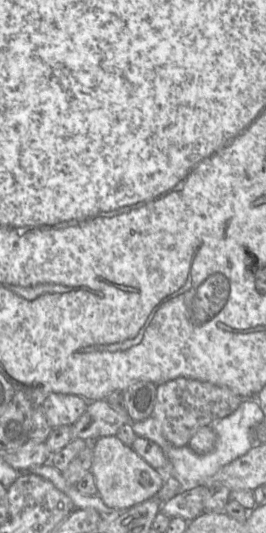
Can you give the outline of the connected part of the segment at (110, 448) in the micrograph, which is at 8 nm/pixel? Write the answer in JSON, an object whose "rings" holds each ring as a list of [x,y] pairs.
{"rings":[[[115,435],[98,438],[90,472],[97,486],[97,495],[107,507],[130,509],[155,497],[165,483],[165,475],[151,467],[131,446],[122,443]]]}

